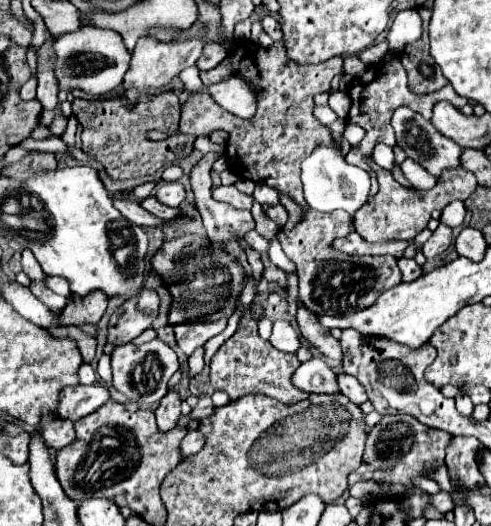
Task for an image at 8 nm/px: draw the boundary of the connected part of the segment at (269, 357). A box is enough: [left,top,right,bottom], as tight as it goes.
[210,304,310,404]

